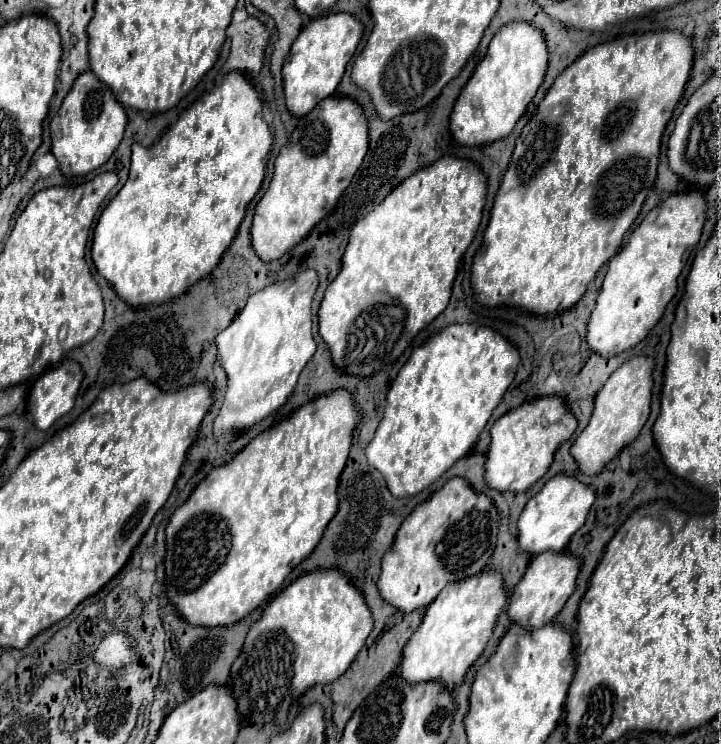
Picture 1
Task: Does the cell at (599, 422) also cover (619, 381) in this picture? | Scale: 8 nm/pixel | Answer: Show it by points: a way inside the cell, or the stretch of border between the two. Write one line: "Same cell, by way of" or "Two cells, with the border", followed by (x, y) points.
Same cell, by way of (606, 391)

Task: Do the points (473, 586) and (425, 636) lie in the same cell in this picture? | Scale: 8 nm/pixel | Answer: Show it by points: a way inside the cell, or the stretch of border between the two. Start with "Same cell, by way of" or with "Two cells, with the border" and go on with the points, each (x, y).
Same cell, by way of (426, 636)

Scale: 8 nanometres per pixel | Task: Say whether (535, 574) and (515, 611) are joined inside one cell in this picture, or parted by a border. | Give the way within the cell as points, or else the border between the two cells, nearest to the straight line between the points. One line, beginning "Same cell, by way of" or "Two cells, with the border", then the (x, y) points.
Same cell, by way of (536, 595)

